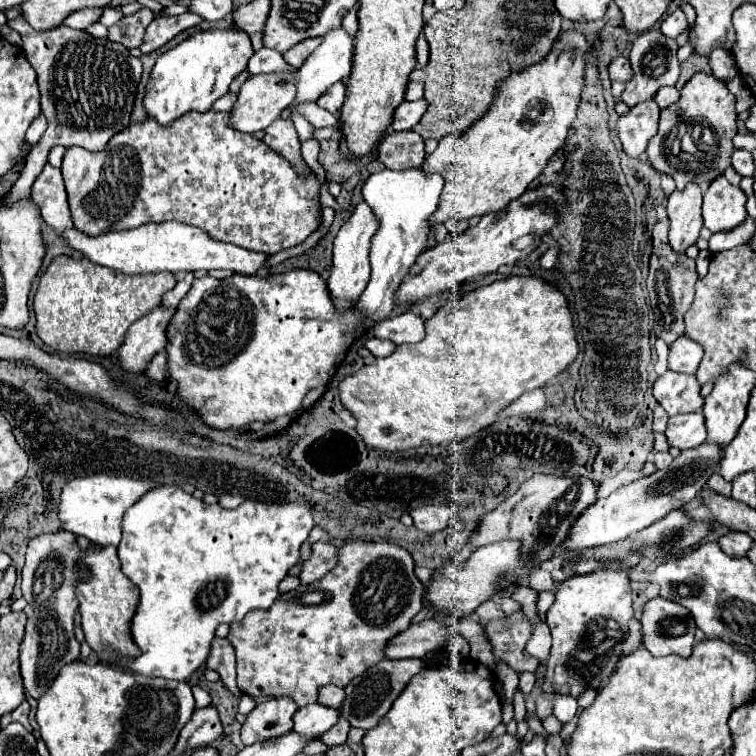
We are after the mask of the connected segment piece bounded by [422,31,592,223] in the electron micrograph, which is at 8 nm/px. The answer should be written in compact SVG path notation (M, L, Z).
M580 31L564 35L562 43L552 47L546 59L542 59L534 67L528 67L522 73L510 75L504 81L500 93L496 95L494 105L466 133L462 133L458 139L454 135L440 139L436 151L426 155L426 161L422 163L424 173L438 173L444 177L444 191L440 195L440 205L434 217L430 217L430 223L462 221L494 213L498 209L504 209L510 201L518 199L528 189L530 181L534 181L542 173L548 159L566 141L566 133L576 117L576 107L584 87L584 65L586 65L584 55L590 45L592 43Z

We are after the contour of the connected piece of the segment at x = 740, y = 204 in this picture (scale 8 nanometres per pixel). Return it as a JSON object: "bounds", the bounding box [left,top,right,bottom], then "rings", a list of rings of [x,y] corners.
{"bounds":[702,175,748,233],"rings":[[[724,175],[718,177],[704,193],[702,205],[704,227],[716,233],[716,231],[732,231],[734,227],[742,225],[748,217],[746,199],[748,197],[740,187],[730,185]]]}

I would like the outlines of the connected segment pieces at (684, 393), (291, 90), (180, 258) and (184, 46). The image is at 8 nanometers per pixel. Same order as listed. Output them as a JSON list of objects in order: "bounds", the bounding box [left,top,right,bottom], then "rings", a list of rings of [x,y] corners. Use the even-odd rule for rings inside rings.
[{"bounds":[654,371,704,417],"rings":[[[666,371],[654,383],[654,397],[672,417],[678,413],[692,413],[702,409],[704,397],[700,395],[700,383],[696,375]]]},{"bounds":[230,73,296,133],"rings":[[[268,73],[268,75],[250,75],[240,91],[238,99],[232,105],[230,111],[230,125],[244,133],[256,133],[266,129],[274,119],[280,117],[280,113],[294,101],[296,87],[294,87],[294,73]]]},{"bounds":[62,223,268,275],"rings":[[[148,223],[130,231],[110,231],[98,237],[88,237],[78,229],[68,229],[62,233],[70,247],[86,255],[90,261],[122,271],[128,275],[140,273],[162,273],[162,271],[210,271],[210,269],[230,269],[240,275],[258,275],[268,263],[268,255],[248,251],[234,243],[214,241],[208,233],[186,223]]]},{"bounds":[144,29,252,127],"rings":[[[240,29],[200,31],[184,39],[180,45],[156,59],[144,95],[144,109],[148,117],[168,127],[190,111],[210,111],[212,103],[228,93],[230,81],[246,69],[252,53],[250,37]]]}]

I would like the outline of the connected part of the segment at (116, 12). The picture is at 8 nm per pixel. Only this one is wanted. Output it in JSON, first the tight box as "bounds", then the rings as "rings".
{"bounds":[100,7,124,27],"rings":[[[106,7],[104,9],[104,15],[100,17],[100,23],[106,25],[106,27],[112,27],[116,21],[120,21],[124,15],[120,11],[120,7]]]}

